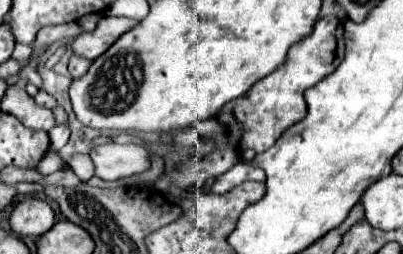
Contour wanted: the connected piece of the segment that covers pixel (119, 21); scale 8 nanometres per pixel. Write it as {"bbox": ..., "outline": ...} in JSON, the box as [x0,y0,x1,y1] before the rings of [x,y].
{"bbox":[71,16,137,60],"outline":[[[103,16],[93,32],[83,32],[75,38],[71,44],[73,52],[79,56],[85,56],[93,60],[95,56],[101,56],[115,40],[119,40],[127,30],[135,28],[137,20],[131,18],[115,18],[115,16]]]}

